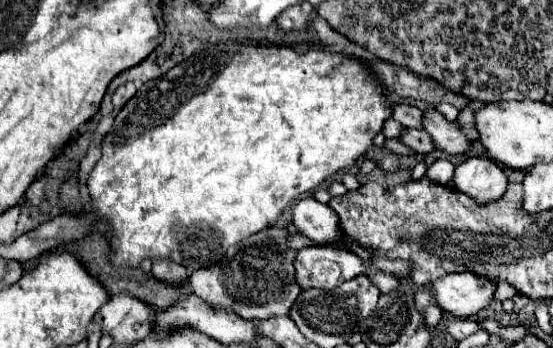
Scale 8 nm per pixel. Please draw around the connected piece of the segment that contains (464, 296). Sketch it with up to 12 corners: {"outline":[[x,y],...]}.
{"outline":[[472,272],[430,284],[436,304],[472,316],[492,302],[496,282]]}

